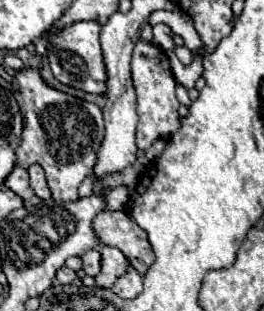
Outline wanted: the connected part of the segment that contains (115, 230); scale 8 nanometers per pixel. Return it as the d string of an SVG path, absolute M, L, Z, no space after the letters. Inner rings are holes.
M104 211L94 221L96 235L104 245L118 247L134 265L134 269L144 275L154 261L154 251L148 241L146 231L124 211Z

